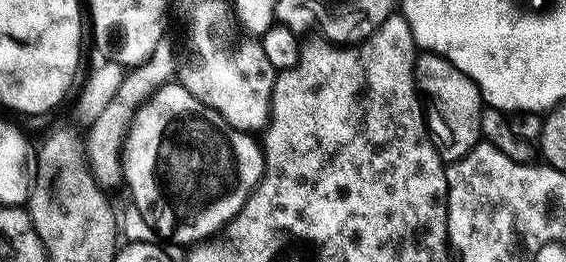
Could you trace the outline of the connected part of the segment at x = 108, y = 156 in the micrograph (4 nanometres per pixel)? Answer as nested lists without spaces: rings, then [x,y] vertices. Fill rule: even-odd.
[[[162,40],[158,43],[158,47],[154,47],[154,55],[150,55],[146,63],[129,68],[125,72],[118,91],[114,91],[114,99],[110,99],[110,103],[106,103],[106,107],[102,110],[102,115],[98,115],[98,119],[94,119],[94,123],[87,126],[88,138],[85,136],[82,141],[84,159],[88,164],[89,172],[92,173],[92,178],[101,189],[113,191],[112,189],[121,188],[124,180],[122,148],[132,116],[154,90],[161,85],[169,84],[174,74],[173,59],[169,56],[168,43]]]

